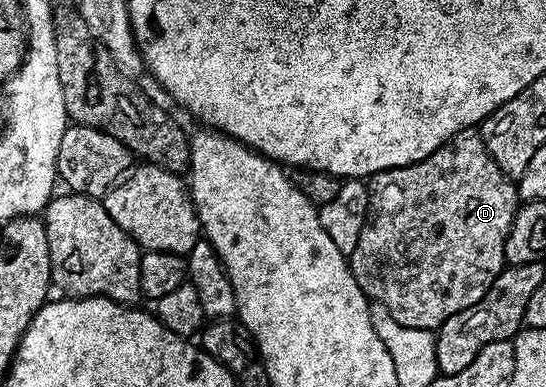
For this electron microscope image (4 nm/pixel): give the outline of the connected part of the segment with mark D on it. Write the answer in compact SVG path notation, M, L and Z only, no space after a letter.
M474 127L462 128L421 162L376 172L369 180L371 208L349 263L368 301L385 306L397 322L410 328L438 330L453 314L481 302L505 267L505 238L521 201L516 185L489 154Z

